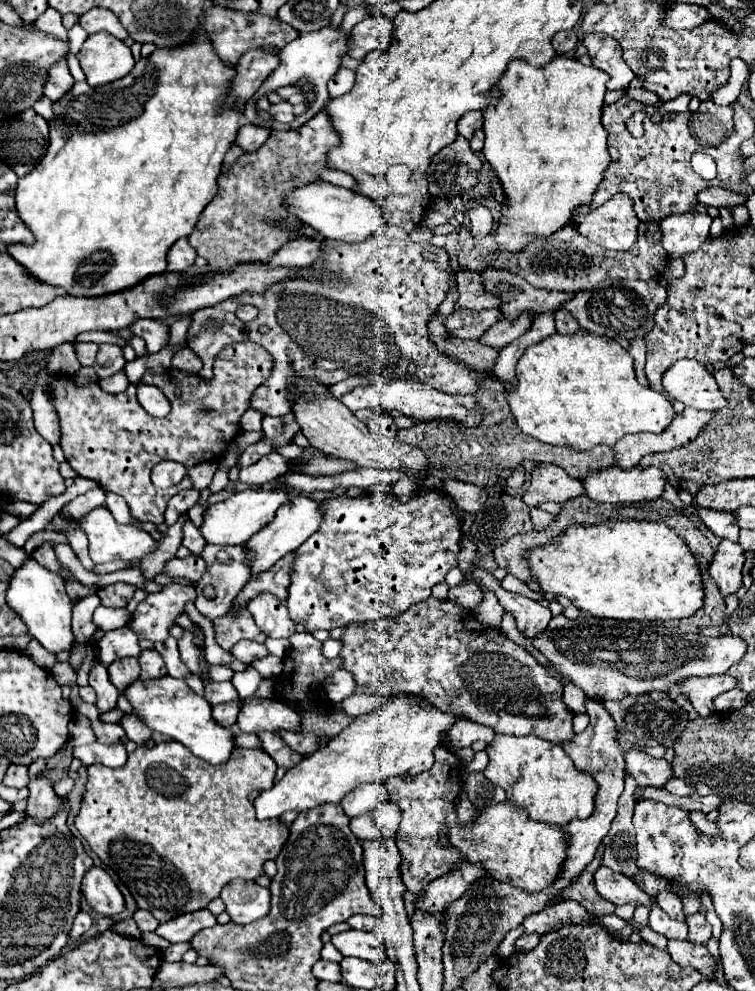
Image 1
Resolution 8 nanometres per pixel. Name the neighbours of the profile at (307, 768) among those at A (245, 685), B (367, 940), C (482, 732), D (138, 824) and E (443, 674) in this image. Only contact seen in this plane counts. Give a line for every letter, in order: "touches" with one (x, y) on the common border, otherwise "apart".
A: apart
B: apart
C: touches (451, 728)
D: touches (258, 817)
E: touches (425, 699)

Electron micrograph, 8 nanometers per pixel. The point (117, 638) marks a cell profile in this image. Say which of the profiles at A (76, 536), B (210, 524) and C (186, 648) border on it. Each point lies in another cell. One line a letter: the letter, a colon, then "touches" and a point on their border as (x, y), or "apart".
A: apart
B: apart
C: apart

